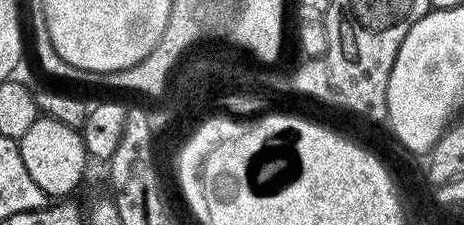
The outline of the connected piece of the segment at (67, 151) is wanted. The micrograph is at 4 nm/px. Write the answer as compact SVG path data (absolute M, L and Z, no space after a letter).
M40 116L28 132L18 142L20 154L24 156L24 166L28 168L36 184L54 200L62 200L77 188L86 174L88 155L82 143L81 133L68 128L60 120L49 116Z

